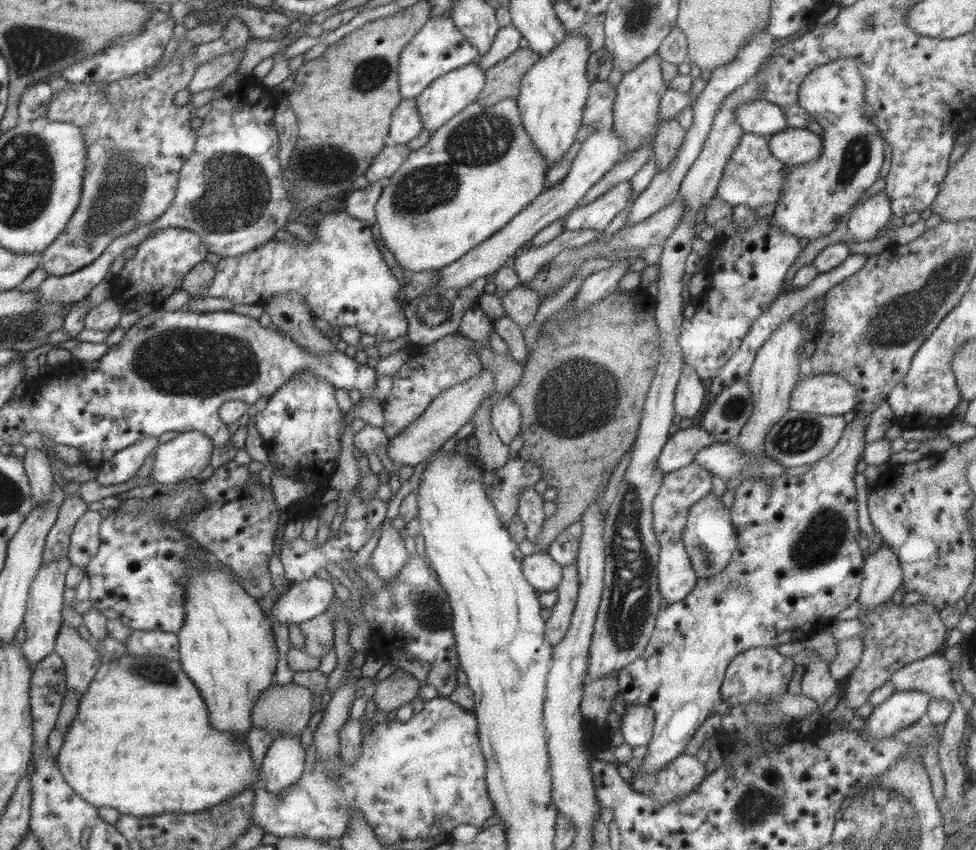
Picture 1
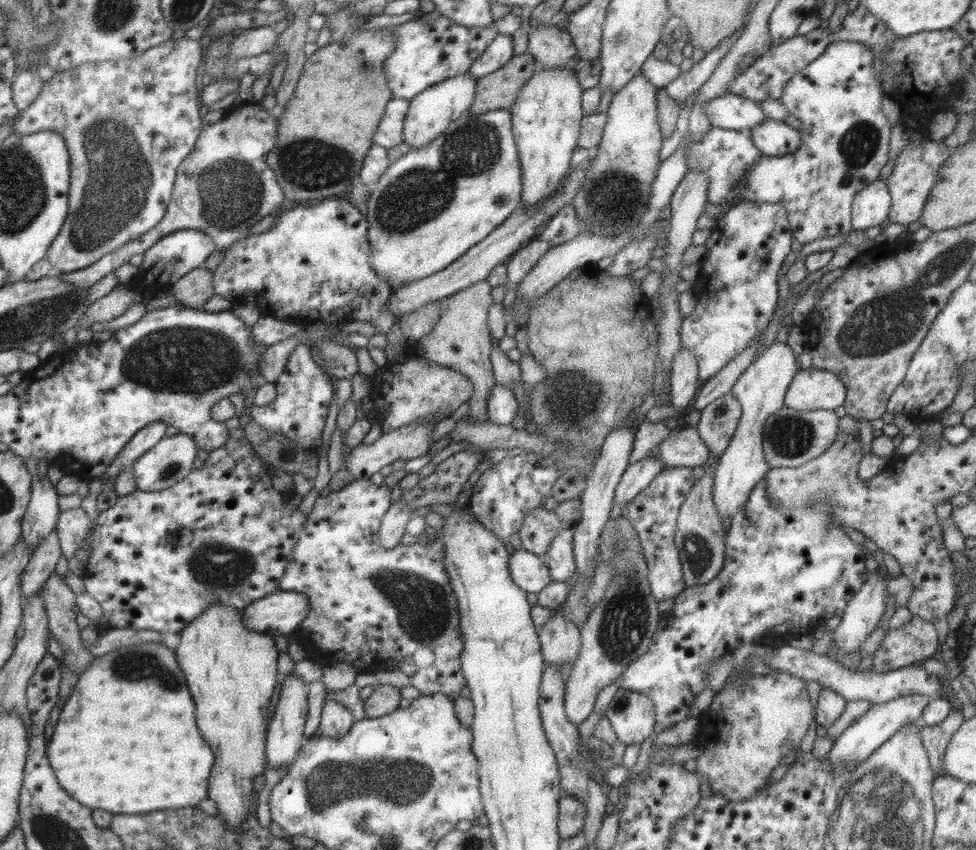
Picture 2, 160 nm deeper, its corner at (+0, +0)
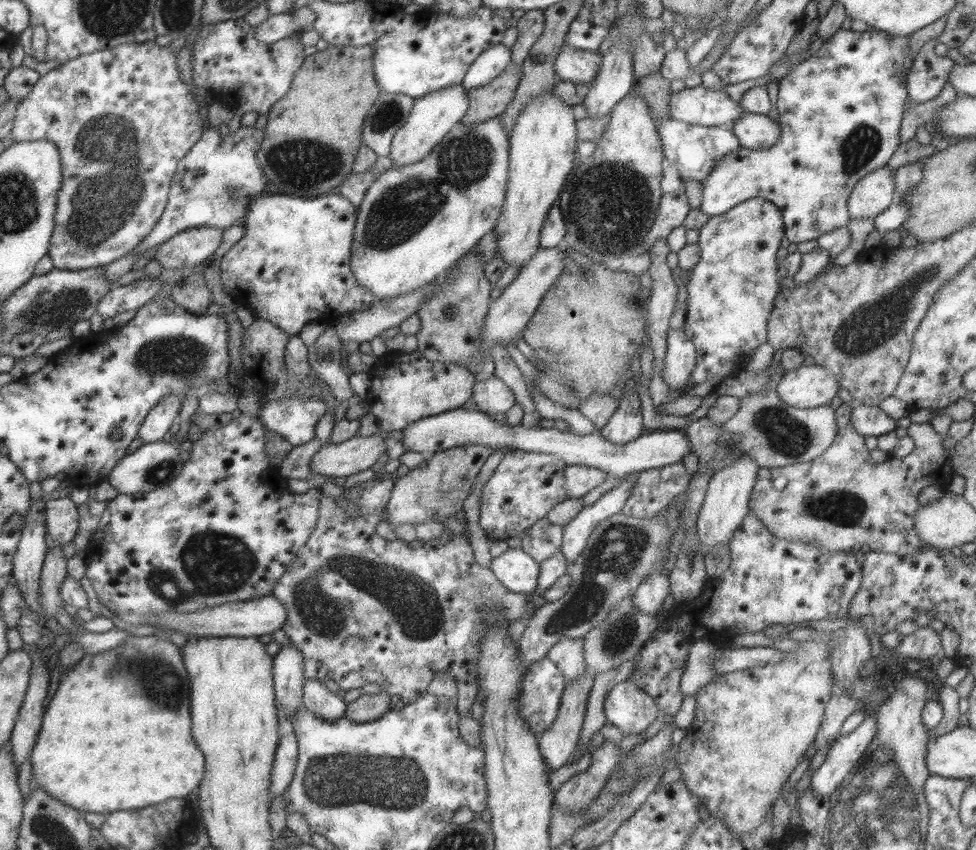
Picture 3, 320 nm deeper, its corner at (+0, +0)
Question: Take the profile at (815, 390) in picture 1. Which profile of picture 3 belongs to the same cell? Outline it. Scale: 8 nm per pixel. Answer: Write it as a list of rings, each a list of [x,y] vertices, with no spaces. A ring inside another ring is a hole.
[[[815,364],[798,366],[786,371],[778,379],[776,393],[787,405],[793,408],[815,408],[829,404],[836,395],[837,381],[823,367]]]

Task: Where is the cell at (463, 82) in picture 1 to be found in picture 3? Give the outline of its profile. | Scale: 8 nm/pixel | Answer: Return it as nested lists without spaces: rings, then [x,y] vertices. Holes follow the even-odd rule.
[[[461,84],[439,89],[435,93],[431,92],[415,99],[407,121],[392,138],[388,152],[392,166],[401,168],[423,160],[432,151],[432,148],[447,135],[447,132],[450,132],[455,124],[460,123],[467,111],[468,103],[467,91],[461,87]]]

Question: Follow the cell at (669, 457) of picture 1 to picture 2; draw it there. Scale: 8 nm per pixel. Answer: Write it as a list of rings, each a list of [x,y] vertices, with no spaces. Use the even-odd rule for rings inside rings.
[[[656,456],[643,457],[628,464],[614,488],[612,504],[621,506],[635,498],[663,467],[664,464]]]

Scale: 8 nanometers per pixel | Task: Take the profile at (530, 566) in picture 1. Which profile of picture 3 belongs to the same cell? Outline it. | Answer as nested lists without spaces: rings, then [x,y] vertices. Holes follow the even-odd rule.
[[[508,548],[497,558],[492,558],[489,570],[508,592],[517,594],[535,592],[539,578],[539,563],[519,548]]]

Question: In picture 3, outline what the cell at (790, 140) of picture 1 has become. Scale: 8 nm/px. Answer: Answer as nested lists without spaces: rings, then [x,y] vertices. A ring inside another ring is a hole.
[[[743,112],[730,126],[741,147],[751,150],[770,148],[779,139],[779,125],[767,115]]]

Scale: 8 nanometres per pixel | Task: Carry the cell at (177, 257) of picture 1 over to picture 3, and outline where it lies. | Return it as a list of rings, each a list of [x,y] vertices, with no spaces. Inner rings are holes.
[[[197,227],[175,234],[159,244],[154,254],[162,268],[177,268],[201,264],[217,250],[222,241],[222,230],[215,227]]]

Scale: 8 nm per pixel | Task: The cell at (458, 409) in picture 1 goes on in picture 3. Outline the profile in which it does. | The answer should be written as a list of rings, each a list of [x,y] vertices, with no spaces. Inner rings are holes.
[[[353,436],[337,444],[321,444],[310,458],[310,475],[349,476],[369,468],[384,449],[383,438]]]

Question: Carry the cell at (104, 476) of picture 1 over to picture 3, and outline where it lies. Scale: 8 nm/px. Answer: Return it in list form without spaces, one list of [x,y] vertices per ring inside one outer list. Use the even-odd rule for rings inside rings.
[[[167,395],[155,403],[140,424],[137,437],[141,438],[141,442],[161,440],[173,424],[173,418],[177,416],[181,403],[179,395]]]

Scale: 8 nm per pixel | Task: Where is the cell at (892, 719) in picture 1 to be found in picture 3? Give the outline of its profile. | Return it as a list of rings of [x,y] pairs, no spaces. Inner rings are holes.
[[[874,713],[847,735],[839,735],[826,752],[819,768],[810,776],[810,791],[814,796],[827,796],[850,774],[867,743],[873,738],[876,726]]]

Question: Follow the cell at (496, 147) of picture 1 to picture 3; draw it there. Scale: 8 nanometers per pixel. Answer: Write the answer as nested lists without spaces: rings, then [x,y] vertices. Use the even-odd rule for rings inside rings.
[[[499,116],[493,117],[489,120],[482,121],[479,124],[471,125],[471,126],[465,126],[462,123],[455,124],[453,128],[451,128],[450,132],[447,132],[447,135],[443,137],[433,148],[432,151],[425,156],[423,160],[420,160],[419,162],[415,162],[413,164],[408,164],[407,166],[402,166],[399,168],[398,166],[388,168],[385,172],[382,172],[378,178],[373,181],[373,184],[367,188],[367,191],[365,192],[365,196],[363,196],[363,200],[361,200],[361,204],[357,206],[357,212],[356,212],[356,219],[354,222],[354,229],[352,230],[352,241],[350,244],[350,255],[349,255],[349,264],[351,272],[353,273],[353,276],[355,277],[355,282],[359,286],[362,286],[363,288],[366,288],[373,296],[374,298],[377,298],[377,300],[389,300],[390,298],[395,298],[396,296],[401,296],[402,294],[405,294],[406,292],[411,292],[412,290],[415,290],[416,288],[421,288],[422,286],[425,286],[426,284],[429,284],[431,281],[435,280],[440,274],[443,274],[446,272],[451,265],[453,265],[458,259],[460,259],[467,251],[473,249],[476,246],[476,243],[478,240],[483,236],[486,235],[488,232],[492,230],[492,226],[496,224],[496,220],[498,217],[498,214],[501,212],[501,207],[503,206],[503,202],[505,200],[505,192],[506,192],[506,186],[507,186],[507,171],[508,171],[508,138],[510,135],[507,135],[505,133],[505,129],[503,129],[503,125],[499,123]]]

